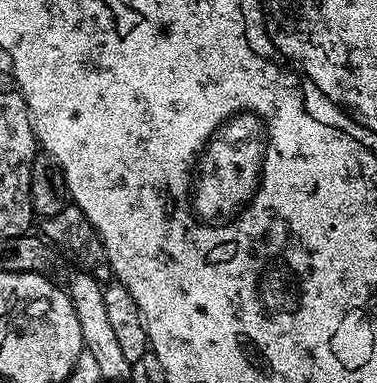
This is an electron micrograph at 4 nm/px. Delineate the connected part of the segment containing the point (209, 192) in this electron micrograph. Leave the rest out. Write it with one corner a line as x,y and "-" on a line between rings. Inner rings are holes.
237,113
220,124
203,146
193,173
189,205
198,220
219,223
243,212
259,185
259,174
263,172
263,153
266,149
267,131
261,118
254,113

